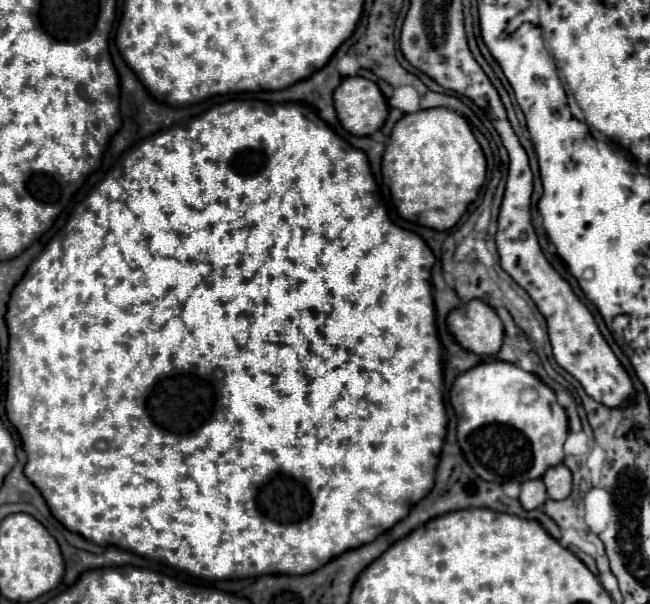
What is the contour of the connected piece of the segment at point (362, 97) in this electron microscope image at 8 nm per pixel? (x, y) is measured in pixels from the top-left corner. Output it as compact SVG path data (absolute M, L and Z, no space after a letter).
M363 77L343 79L333 93L333 103L343 129L357 137L373 135L389 113L379 87Z

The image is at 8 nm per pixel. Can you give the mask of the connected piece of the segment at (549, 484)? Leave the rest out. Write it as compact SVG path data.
M555 465L543 475L549 499L565 499L571 493L571 471L565 465Z

